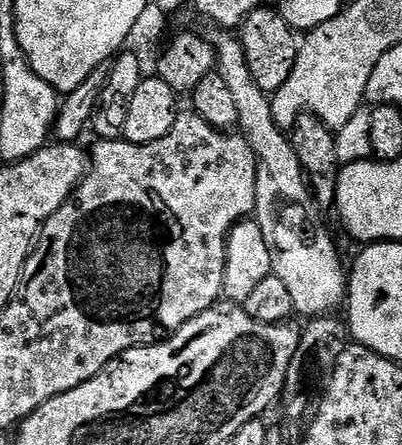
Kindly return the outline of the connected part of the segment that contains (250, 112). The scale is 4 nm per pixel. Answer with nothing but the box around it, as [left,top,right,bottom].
[212,32,347,320]

